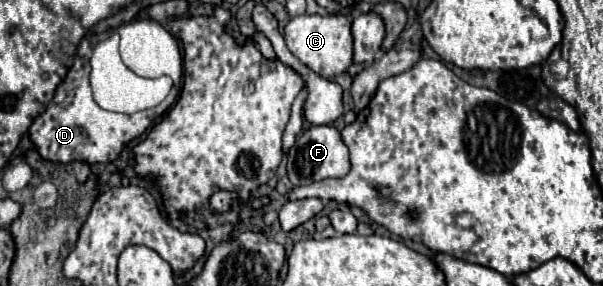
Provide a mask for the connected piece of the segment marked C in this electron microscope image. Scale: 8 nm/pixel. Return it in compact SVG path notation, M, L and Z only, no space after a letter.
M296 16L288 22L284 30L284 40L288 50L310 70L320 74L322 78L332 78L336 74L346 72L352 64L352 32L350 20L346 16Z

